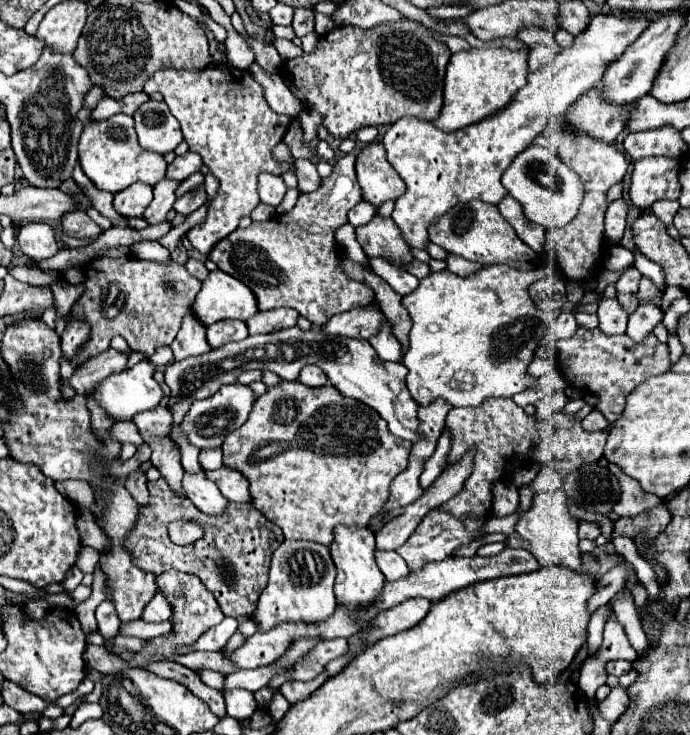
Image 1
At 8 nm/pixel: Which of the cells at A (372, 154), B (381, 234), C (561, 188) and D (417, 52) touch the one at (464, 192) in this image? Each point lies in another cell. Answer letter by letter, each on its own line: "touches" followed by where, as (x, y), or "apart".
A: touches (395, 170)
B: touches (400, 231)
C: touches (509, 165)
D: touches (414, 117)

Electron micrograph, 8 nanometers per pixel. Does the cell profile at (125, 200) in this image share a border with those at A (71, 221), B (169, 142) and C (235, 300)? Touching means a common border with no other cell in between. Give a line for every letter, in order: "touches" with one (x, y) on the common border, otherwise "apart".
A: apart
B: apart
C: apart

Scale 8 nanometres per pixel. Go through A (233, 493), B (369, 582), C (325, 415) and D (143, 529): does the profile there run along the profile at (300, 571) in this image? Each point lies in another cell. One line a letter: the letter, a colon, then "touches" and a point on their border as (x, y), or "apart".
A: apart
B: touches (335, 575)
C: touches (307, 540)
D: touches (267, 577)

